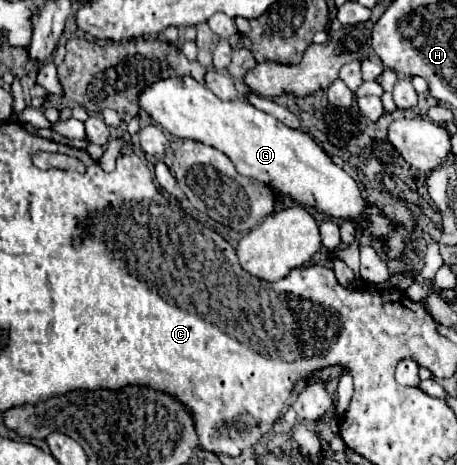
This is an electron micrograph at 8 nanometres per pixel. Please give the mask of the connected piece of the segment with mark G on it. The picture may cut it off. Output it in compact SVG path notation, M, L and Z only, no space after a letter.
M172 76L146 86L138 96L138 106L172 136L198 140L218 148L234 162L240 174L268 184L274 192L282 192L298 204L312 204L318 212L330 218L348 218L356 222L366 212L374 236L386 242L386 254L404 260L408 242L406 228L392 224L392 220L378 208L370 208L360 196L354 178L336 166L306 132L284 126L280 120L256 110L242 98L220 100L192 76Z

